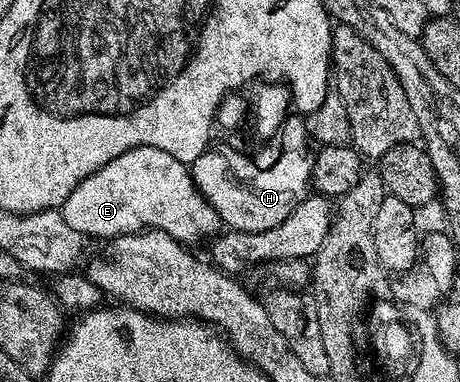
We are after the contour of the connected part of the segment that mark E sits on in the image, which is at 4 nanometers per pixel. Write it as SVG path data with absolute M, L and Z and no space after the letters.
M152 146L133 148L112 158L112 162L108 162L88 178L84 178L84 182L80 182L76 190L68 194L60 211L64 222L68 222L72 230L80 230L87 238L93 238L93 236L113 238L155 228L168 234L172 239L180 241L183 246L195 246L194 244L200 243L205 236L217 237L224 228L221 217L194 185L191 169L176 158L172 158L172 154L164 150L156 150Z

